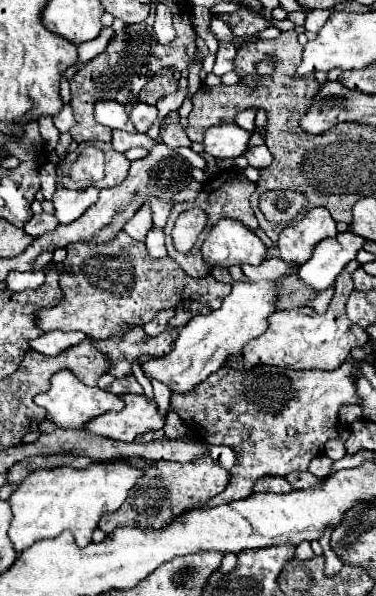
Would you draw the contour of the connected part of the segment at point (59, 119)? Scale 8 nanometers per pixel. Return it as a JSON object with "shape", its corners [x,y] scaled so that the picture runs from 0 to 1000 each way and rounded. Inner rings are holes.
{"shape":[[[170,174],[170,181],[144,195],[144,211],[160,221],[181,221],[197,211],[197,191],[191,191],[191,181],[181,174]]]}

